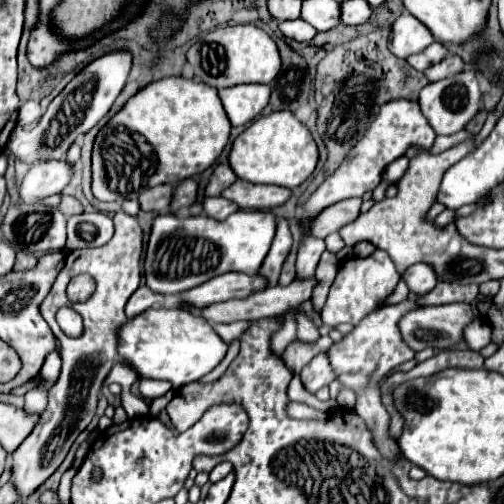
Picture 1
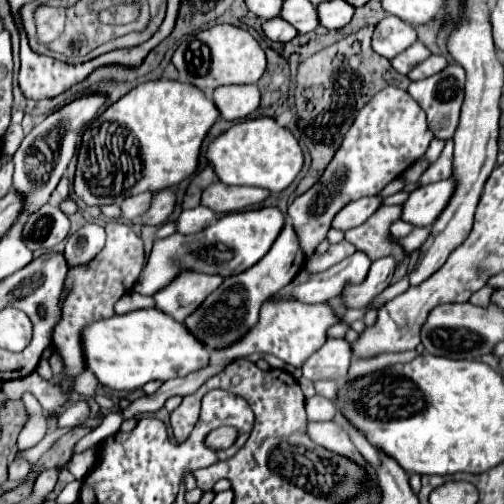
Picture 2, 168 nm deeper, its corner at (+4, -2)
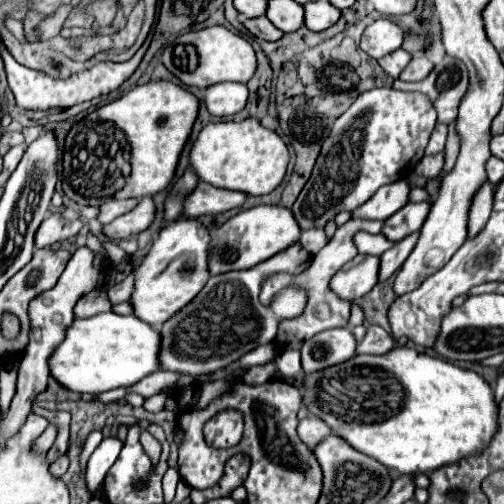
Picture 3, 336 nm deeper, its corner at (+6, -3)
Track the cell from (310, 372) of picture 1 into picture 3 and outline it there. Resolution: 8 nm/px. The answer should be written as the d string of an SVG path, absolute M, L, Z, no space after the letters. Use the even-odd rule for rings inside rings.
M349 328L325 330L325 332L309 338L301 346L301 366L303 366L303 372L307 372L307 374L303 374L301 400L307 406L311 416L321 418L335 434L339 434L345 442L349 442L349 446L353 446L355 450L359 450L359 452L363 452L363 454L367 454L371 458L375 458L377 462L385 464L387 468L397 470L399 474L427 474L427 472L433 472L433 470L437 470L437 468L441 468L445 464L459 462L463 456L471 456L475 452L481 452L489 444L491 436L497 430L497 404L493 400L493 388L479 374L475 374L471 370L463 370L459 366L453 366L453 364L449 364L449 362L445 362L441 358L425 356L425 354L421 354L415 348L409 348L409 346L395 346L387 354L355 354L355 346L357 346L357 342L355 342L355 336L351 334Z

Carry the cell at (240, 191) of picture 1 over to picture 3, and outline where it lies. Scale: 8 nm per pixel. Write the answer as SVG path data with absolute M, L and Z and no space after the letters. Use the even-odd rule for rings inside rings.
M199 182L197 188L183 200L183 216L199 218L205 214L219 214L231 208L237 208L245 202L243 192L233 192L225 188L213 188L205 182Z

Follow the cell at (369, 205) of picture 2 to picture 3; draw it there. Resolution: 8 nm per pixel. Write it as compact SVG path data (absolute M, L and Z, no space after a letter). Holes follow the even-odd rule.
M405 180L387 184L379 188L377 194L371 196L363 206L353 210L353 218L387 220L409 202L409 192L411 192L411 186Z

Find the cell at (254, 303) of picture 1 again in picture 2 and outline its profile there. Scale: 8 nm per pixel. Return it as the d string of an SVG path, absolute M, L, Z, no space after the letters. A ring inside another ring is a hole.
M355 251L351 257L343 259L341 263L333 265L331 269L327 269L327 271L323 271L323 273L311 275L309 271L301 269L299 275L297 275L287 287L283 287L283 291L277 291L277 293L271 295L269 299L283 299L283 297L285 297L285 299L299 299L301 303L323 303L323 301L327 301L327 299L331 299L331 297L341 295L341 291L343 291L343 287L345 287L347 283L361 283L361 281L365 279L369 267L371 267L369 257L367 257L363 251Z

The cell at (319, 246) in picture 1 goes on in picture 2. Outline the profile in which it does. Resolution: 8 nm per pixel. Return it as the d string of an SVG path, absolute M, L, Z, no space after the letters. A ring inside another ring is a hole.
M387 87L373 95L371 101L357 113L351 129L343 137L339 151L321 179L289 205L289 221L295 227L305 257L309 259L317 245L325 239L339 209L343 209L349 201L377 195L387 183L397 179L419 159L419 155L427 151L431 139L433 133L427 127L425 111L415 99L411 99L411 95L407 95L407 91Z

